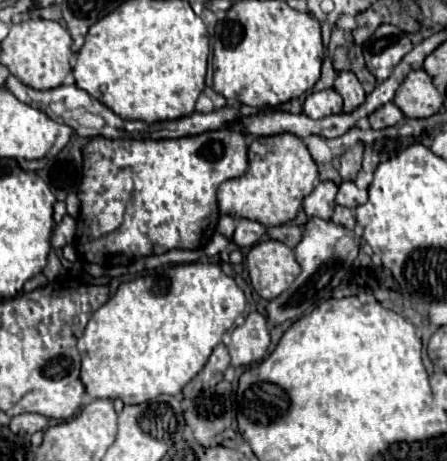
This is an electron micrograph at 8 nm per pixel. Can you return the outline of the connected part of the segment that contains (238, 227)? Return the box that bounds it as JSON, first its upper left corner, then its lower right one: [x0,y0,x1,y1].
[231,219,265,249]

